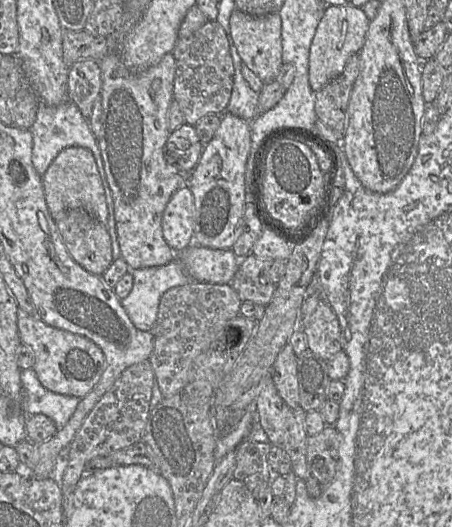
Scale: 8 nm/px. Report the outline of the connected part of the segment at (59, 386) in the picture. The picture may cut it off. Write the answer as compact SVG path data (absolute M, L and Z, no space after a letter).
M20 308L17 312L17 328L21 344L30 347L35 355L32 369L44 388L82 399L98 383L105 368L105 357L90 339L52 327L41 319L29 316Z

